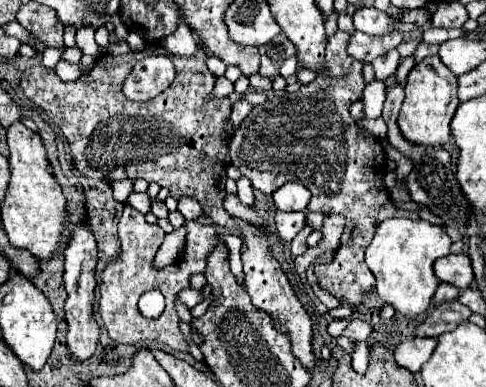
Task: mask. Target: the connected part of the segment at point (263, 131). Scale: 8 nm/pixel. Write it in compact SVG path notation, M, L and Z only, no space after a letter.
M337 30L327 42L325 74L317 74L311 84L303 84L285 98L269 96L265 104L249 112L233 132L229 162L263 194L273 194L285 182L299 182L313 194L307 206L309 210L343 214L347 218L341 246L333 262L315 266L315 282L357 310L363 300L361 294L375 288L375 278L365 264L365 250L375 234L375 222L395 216L417 218L417 214L393 206L383 184L387 166L383 144L349 114L349 106L363 94L365 80L363 64L347 54L347 42L349 34Z

